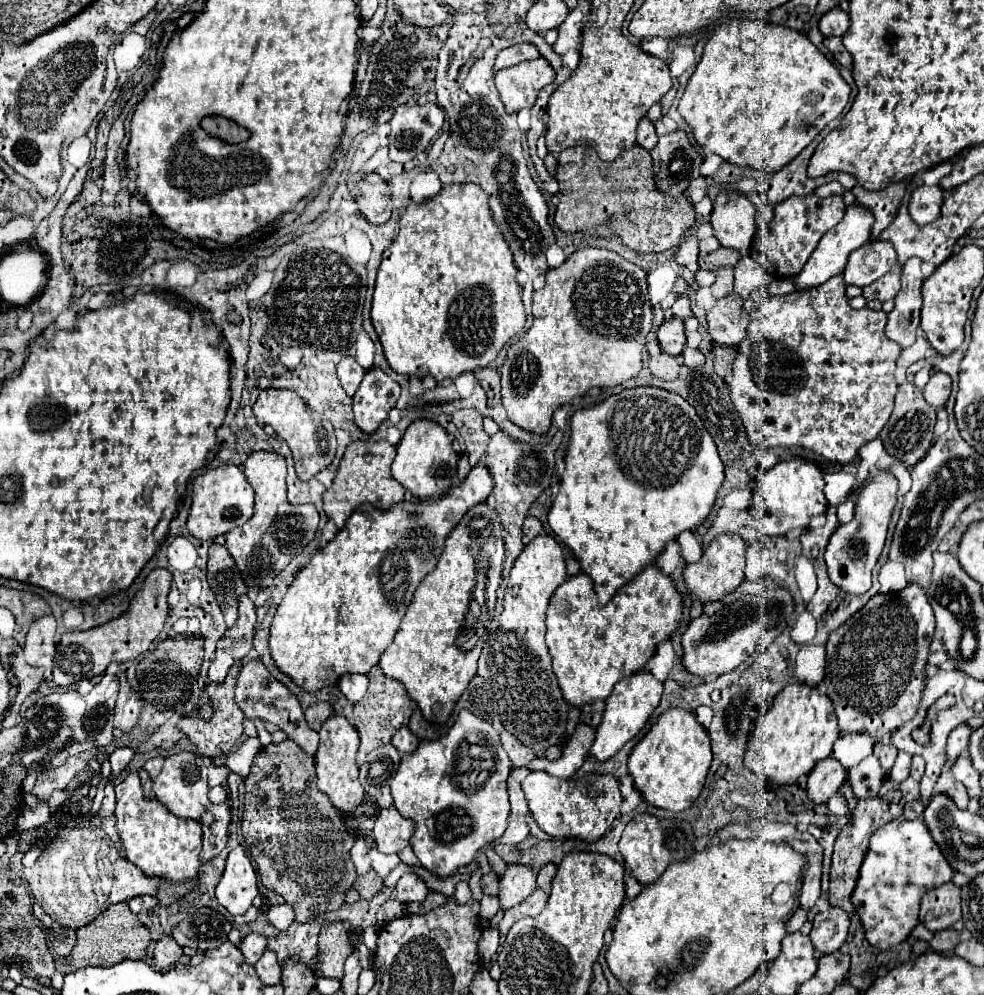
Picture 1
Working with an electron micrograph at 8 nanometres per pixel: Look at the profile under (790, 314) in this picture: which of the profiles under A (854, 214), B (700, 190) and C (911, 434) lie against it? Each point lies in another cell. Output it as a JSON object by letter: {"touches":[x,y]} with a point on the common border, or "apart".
{"A":{"touches":[821,284]},"B":"apart","C":{"touches":[890,413]}}

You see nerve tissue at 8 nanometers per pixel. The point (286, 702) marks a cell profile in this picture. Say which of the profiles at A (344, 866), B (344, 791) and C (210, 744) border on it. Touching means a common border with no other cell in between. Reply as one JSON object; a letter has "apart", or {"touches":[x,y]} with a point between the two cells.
{"A":{"touches":[300,747]},"B":{"touches":[318,744]},"C":{"touches":[234,694]}}

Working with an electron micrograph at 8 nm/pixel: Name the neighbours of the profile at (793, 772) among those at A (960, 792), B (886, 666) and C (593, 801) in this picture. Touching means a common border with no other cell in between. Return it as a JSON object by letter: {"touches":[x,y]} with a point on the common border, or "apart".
{"A":"apart","B":{"touches":[834,709]},"C":"apart"}

